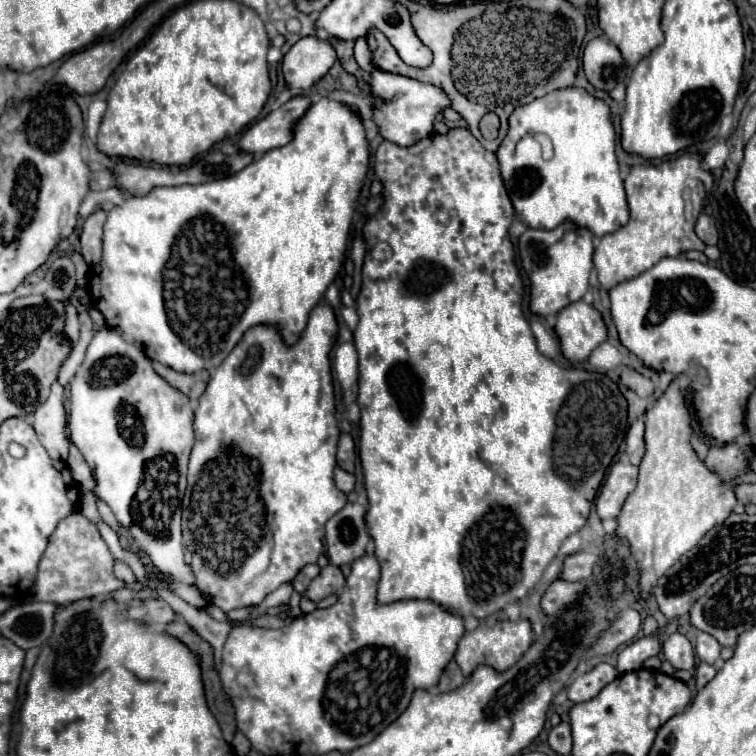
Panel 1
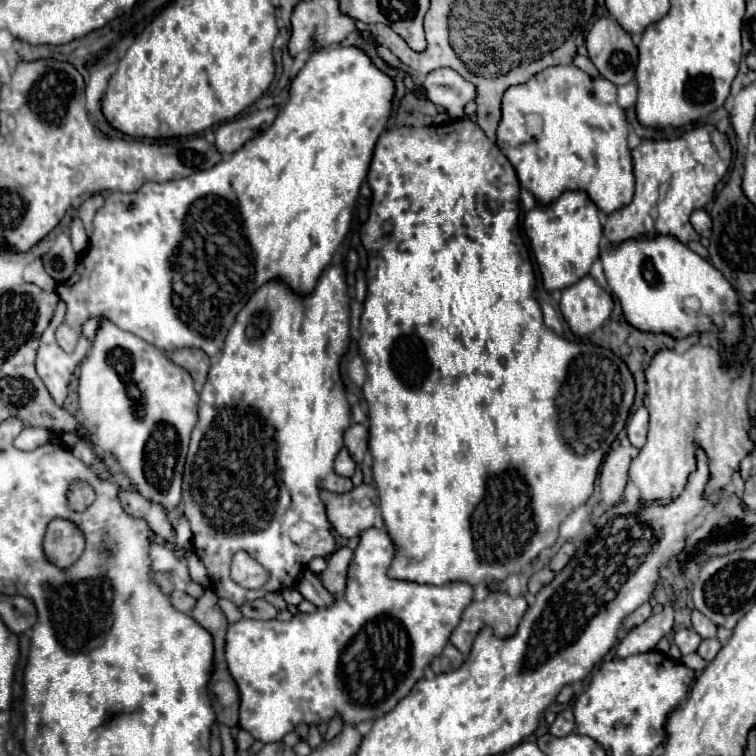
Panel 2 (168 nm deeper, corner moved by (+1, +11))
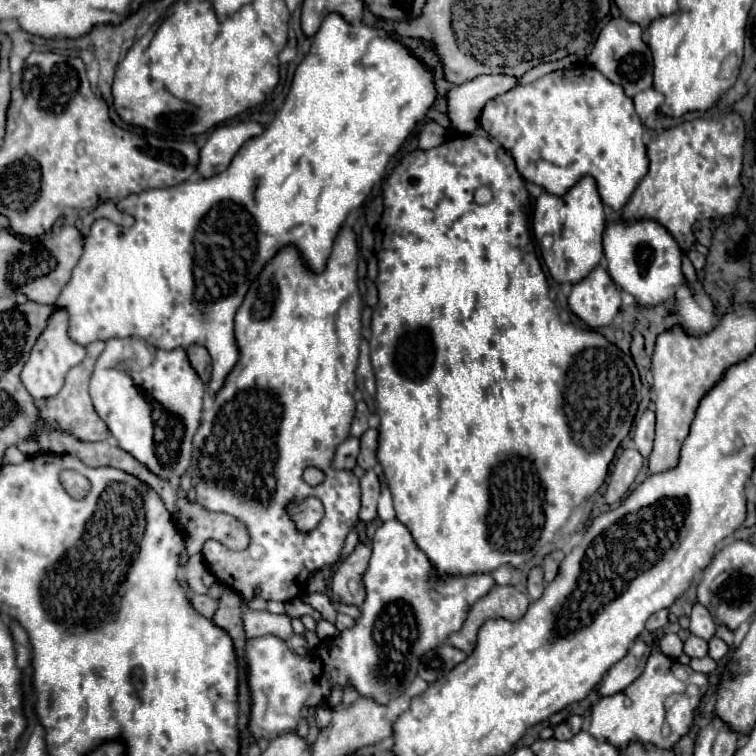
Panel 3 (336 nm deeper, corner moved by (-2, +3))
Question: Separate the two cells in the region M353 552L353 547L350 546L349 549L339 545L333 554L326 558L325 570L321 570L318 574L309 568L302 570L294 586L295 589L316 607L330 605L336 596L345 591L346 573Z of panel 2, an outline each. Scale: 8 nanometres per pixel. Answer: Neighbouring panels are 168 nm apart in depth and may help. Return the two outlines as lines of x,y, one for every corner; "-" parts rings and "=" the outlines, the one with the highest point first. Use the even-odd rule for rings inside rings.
339,545
332,555
326,558
326,568
318,573
323,587
334,596
344,593
346,588
346,573
353,558
353,547
=
309,568
302,570
294,587
305,597
304,599
311,601
316,607
326,607
336,599
336,596
323,587
318,574

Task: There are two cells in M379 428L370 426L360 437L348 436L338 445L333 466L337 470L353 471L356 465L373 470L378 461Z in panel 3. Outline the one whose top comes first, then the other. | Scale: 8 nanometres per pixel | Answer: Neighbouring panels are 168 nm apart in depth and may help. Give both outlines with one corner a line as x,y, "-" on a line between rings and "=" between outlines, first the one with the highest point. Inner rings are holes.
370,426
359,438
361,446
357,465
365,470
373,470
375,465
379,463
377,456
379,428
377,426
=
348,436
336,449
333,460
334,468
337,470
353,471
357,465
360,446
361,442
359,437

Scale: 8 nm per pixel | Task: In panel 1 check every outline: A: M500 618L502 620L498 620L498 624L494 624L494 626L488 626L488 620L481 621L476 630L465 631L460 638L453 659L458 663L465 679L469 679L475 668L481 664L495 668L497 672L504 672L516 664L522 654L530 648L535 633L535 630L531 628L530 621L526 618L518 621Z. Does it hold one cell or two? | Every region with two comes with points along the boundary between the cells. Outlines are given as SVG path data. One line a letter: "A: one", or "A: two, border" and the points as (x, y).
A: one

